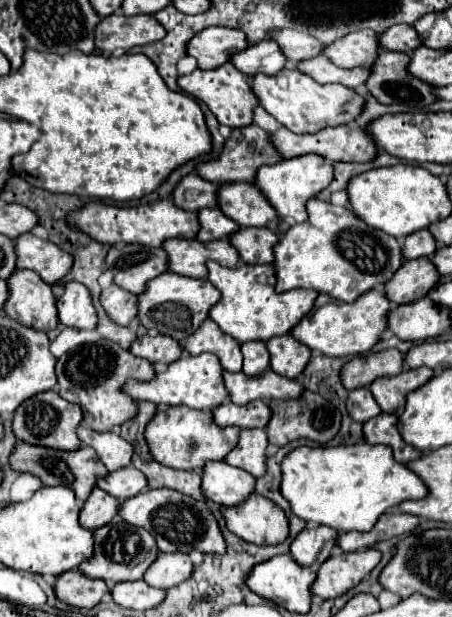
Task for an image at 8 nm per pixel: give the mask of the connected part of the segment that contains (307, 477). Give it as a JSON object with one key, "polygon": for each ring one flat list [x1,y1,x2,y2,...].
{"polygon":[[366,442,334,448,298,446,284,456,280,470,280,492,288,500,292,512,304,522,324,524,336,532,368,532,388,508,428,494,424,482,392,458,390,448]]}

